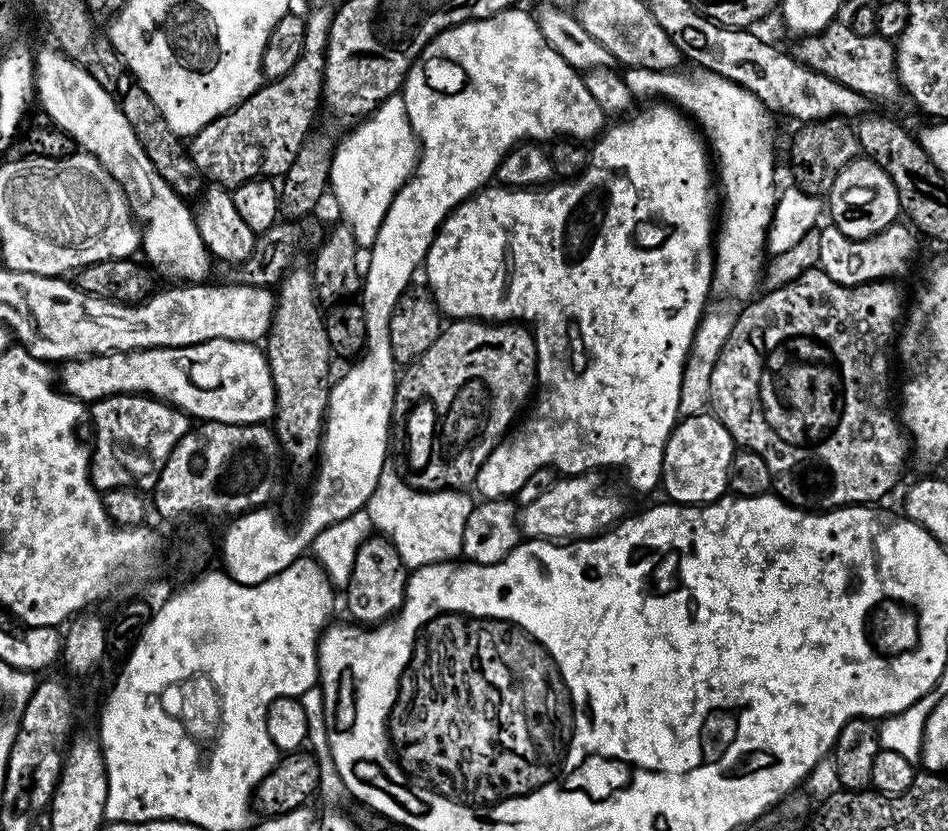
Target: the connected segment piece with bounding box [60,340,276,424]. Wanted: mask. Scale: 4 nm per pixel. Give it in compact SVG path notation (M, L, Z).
M211 340L205 344L197 344L190 348L179 349L178 356L181 356L188 365L181 370L180 376L66 376L60 381L63 391L72 395L82 402L95 402L104 396L125 395L125 394L147 394L155 396L167 403L174 403L175 407L179 408L181 412L187 412L189 417L195 418L200 422L211 422L214 424L263 424L273 419L276 410L276 388L272 385L272 371L268 369L268 358L263 351L260 352L255 343L246 340Z

